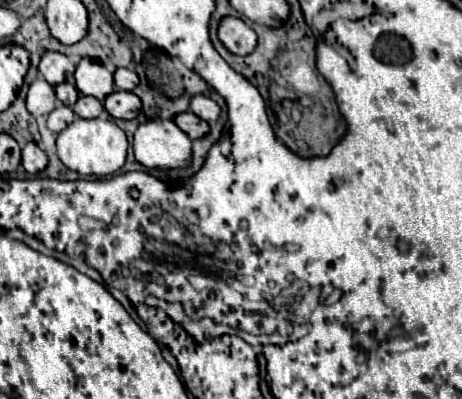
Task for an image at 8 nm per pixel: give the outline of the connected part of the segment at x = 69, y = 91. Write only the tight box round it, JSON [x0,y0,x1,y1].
[55,83,79,107]

